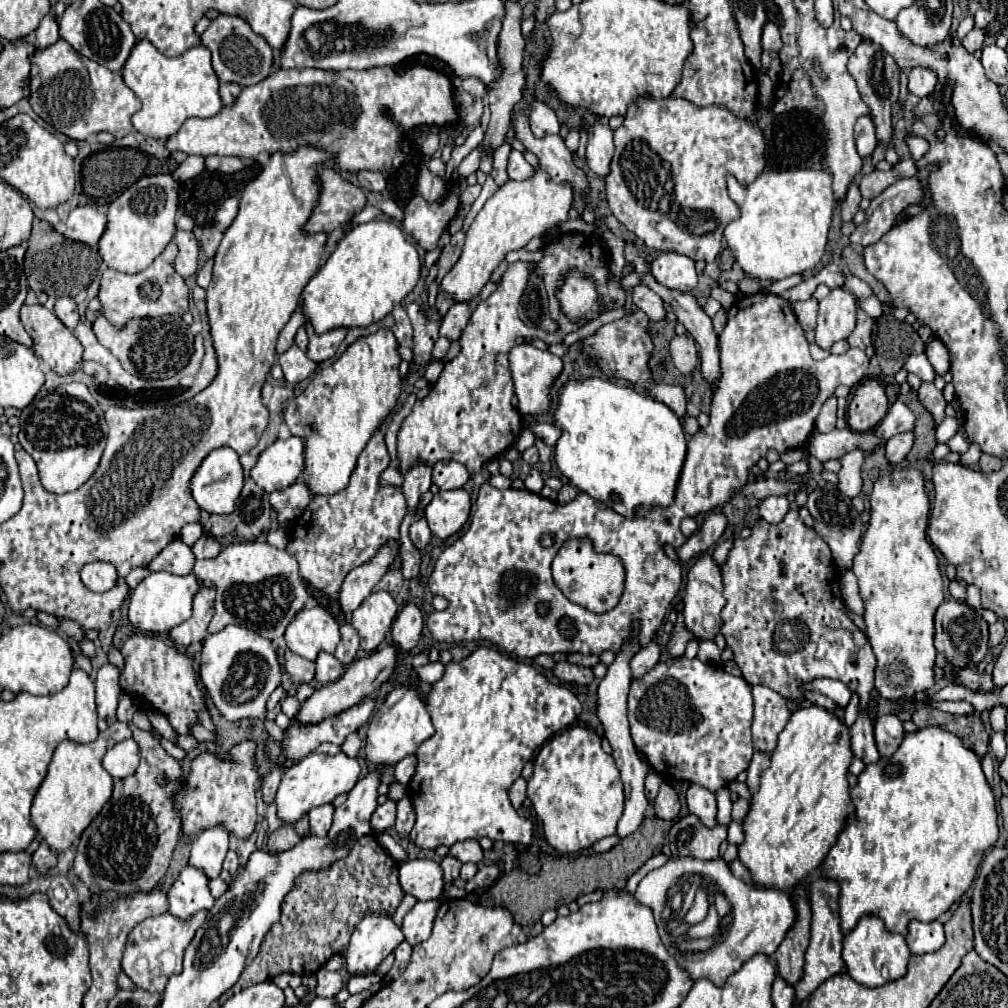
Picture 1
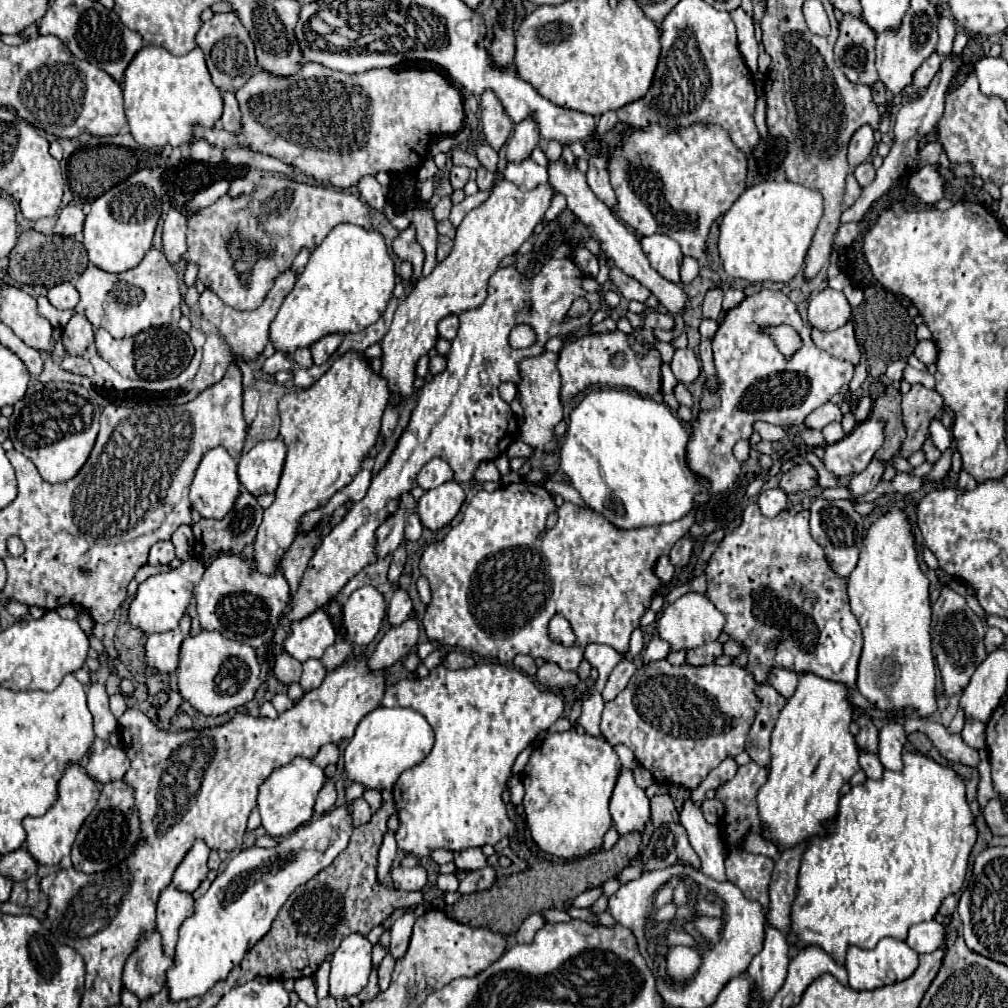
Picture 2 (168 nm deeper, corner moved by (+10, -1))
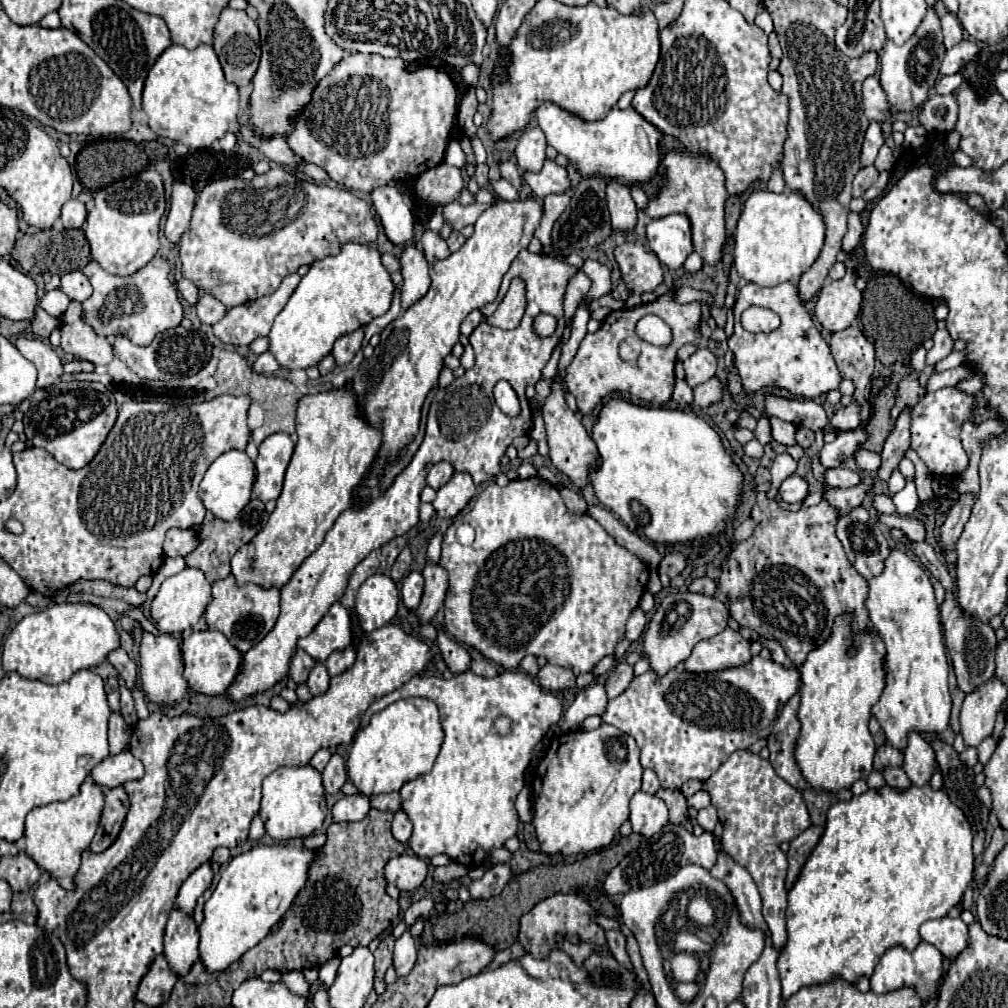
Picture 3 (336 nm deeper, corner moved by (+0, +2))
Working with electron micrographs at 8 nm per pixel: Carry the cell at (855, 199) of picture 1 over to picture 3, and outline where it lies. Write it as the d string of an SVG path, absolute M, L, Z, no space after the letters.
M865 166L865 168L861 168L861 170L857 172L855 180L853 180L853 198L861 198L861 196L865 194L865 190L875 184L877 176L879 176L879 172L875 170L875 166Z

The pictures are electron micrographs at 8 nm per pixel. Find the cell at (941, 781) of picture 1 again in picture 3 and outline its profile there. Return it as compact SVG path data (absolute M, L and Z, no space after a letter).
M927 782L923 788L911 784L907 790L895 790L891 786L881 786L879 790L869 788L865 794L861 796L853 796L847 802L837 802L829 808L827 812L827 824L825 824L825 832L819 840L819 844L815 846L815 850L811 852L807 864L803 866L795 886L789 892L789 906L787 906L787 934L789 940L785 944L785 948L779 954L779 978L781 978L782 1000L791 998L801 986L809 986L809 984L819 984L831 978L843 978L847 982L855 982L859 976L871 976L873 974L873 966L877 964L877 960L883 956L883 952L891 946L905 946L907 950L913 950L921 938L919 938L919 926L927 920L933 918L941 918L947 916L947 912L961 902L965 888L971 884L973 880L973 862L975 862L975 854L973 854L973 830L971 824L967 820L967 816L963 814L963 810L953 804L953 800L947 796L947 792L941 790L933 790L931 784Z

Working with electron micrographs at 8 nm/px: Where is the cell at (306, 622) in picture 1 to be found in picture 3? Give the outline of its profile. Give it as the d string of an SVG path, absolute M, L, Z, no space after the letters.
M335 602L329 608L329 612L321 618L321 622L309 636L297 642L297 646L317 662L325 662L333 650L343 650L349 644L351 644L349 612L339 602Z

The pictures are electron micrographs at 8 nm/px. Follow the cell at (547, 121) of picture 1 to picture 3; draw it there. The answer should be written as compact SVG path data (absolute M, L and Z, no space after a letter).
M539 126L527 128L517 140L517 148L515 148L519 168L529 172L539 172L541 164L545 162L545 148L547 148L547 142L545 142L543 130Z

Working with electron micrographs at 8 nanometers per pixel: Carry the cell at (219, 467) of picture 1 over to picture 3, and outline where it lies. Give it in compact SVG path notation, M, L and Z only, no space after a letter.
M229 450L223 452L205 472L201 486L199 486L199 498L203 500L205 508L209 512L213 512L215 518L221 520L235 520L241 512L241 508L245 508L245 504L251 498L251 486L255 482L255 466L251 462L251 458L241 452L241 450Z

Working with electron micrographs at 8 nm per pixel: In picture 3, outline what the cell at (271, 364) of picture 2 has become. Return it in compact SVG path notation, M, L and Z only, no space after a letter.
M265 352L255 360L253 370L259 374L275 374L279 370L279 362L275 360L275 356L271 352Z

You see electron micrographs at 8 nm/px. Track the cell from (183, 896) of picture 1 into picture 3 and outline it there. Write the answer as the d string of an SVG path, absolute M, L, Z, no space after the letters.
M175 906L167 920L163 954L177 976L189 972L193 962L199 960L197 946L199 946L199 932L193 916Z

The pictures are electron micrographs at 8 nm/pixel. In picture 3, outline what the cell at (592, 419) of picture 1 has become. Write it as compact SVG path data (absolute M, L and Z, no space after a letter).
M613 398L601 408L591 438L597 444L599 464L591 468L589 482L599 502L613 510L631 532L655 544L665 544L693 540L697 536L709 540L725 530L725 520L739 504L743 476L725 452L719 434L705 420L693 412L639 406L623 398Z

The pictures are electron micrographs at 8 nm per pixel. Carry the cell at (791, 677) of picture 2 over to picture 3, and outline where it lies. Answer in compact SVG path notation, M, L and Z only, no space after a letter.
M759 640L763 646L767 646L769 648L769 652L771 652L771 658L773 658L773 662L775 664L779 664L779 666L783 666L783 668L799 668L799 666L795 666L787 656L785 656L785 652L783 652L783 648L781 648L781 644L777 644L775 640Z

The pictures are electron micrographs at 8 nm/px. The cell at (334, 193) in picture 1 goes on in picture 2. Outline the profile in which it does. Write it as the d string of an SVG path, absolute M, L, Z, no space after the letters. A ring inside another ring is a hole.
M265 173L259 179L253 193L237 195L237 197L223 195L213 205L203 207L195 215L189 217L187 251L183 253L183 259L187 263L195 263L199 267L199 273L197 273L199 281L203 281L203 285L207 289L211 289L217 297L221 297L223 303L227 303L229 307L235 307L235 309L255 309L267 297L267 291L273 287L273 281L285 269L291 267L297 253L301 249L315 249L327 237L327 233L339 223L353 223L359 227L367 227L367 231L369 231L371 229L369 207L359 197L345 193L345 191L339 191L329 185L305 185L305 183L297 183L293 179L287 179L287 177ZM235 237L249 241L247 249L253 249L257 253L257 261L255 261L253 269L249 269L243 275L239 275L235 271L235 259L229 253L229 243Z

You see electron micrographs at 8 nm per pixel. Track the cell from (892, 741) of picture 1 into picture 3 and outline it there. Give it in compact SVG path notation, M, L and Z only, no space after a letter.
M909 732L907 736L907 746L903 748L903 770L909 776L909 780L917 786L927 784L933 768L935 768L935 756L931 746L923 740L921 734Z

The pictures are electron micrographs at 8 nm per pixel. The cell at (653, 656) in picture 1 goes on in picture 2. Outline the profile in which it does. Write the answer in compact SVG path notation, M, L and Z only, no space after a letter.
M621 659L621 661L617 663L617 667L613 669L613 673L609 675L607 683L605 683L603 701L605 701L605 703L607 703L607 701L613 701L613 699L625 689L625 685L629 683L629 679L631 679L631 675L633 675L635 671L637 671L637 667L635 667L633 661Z

